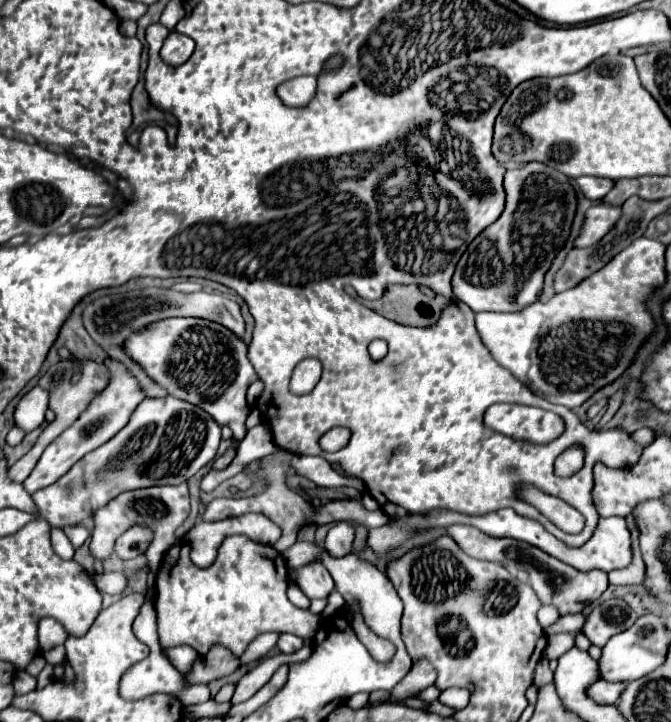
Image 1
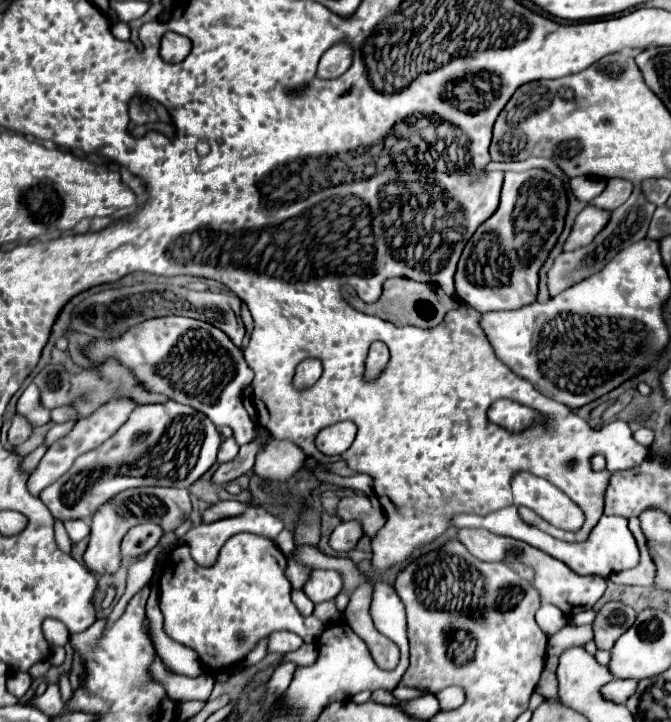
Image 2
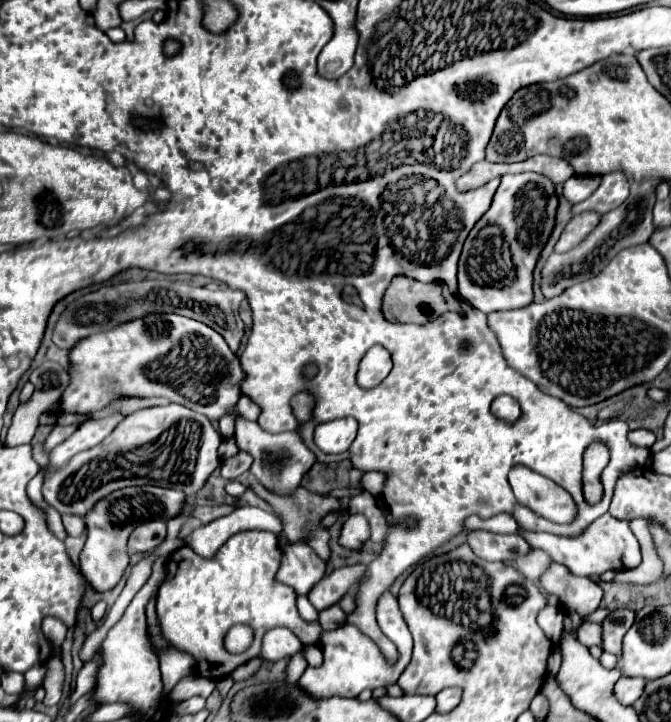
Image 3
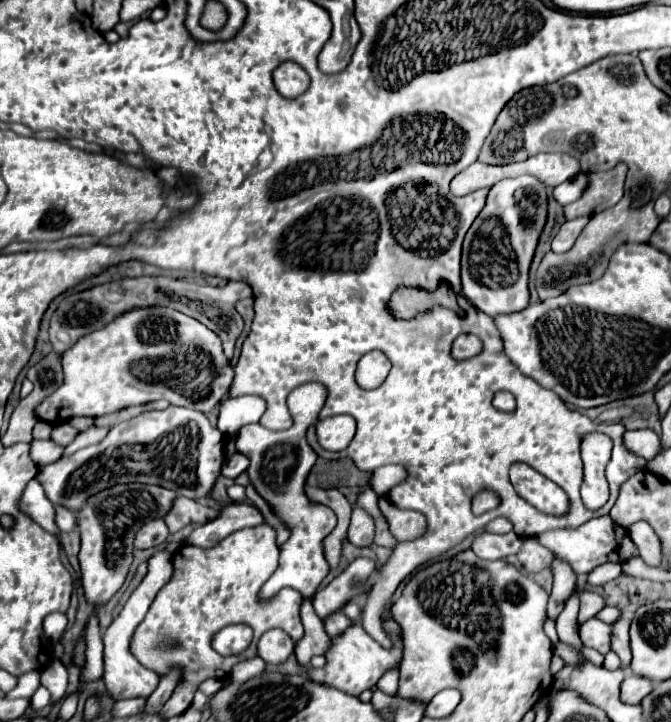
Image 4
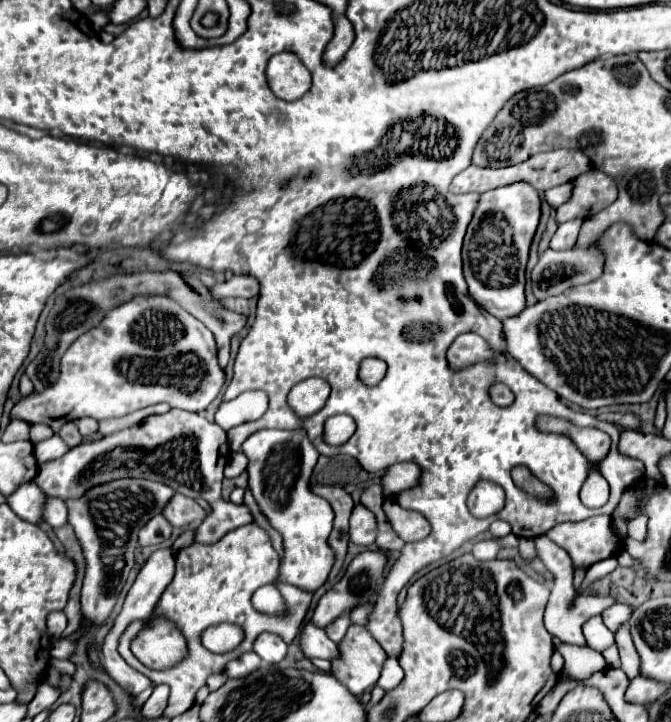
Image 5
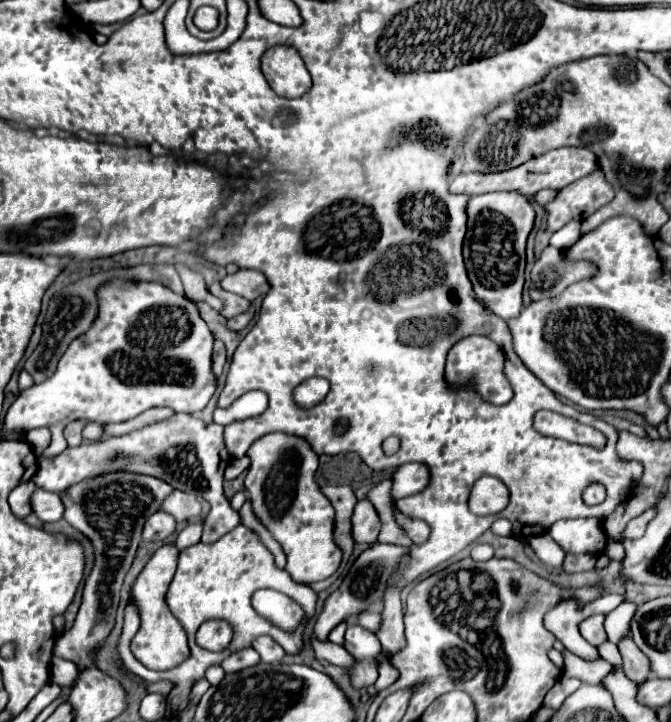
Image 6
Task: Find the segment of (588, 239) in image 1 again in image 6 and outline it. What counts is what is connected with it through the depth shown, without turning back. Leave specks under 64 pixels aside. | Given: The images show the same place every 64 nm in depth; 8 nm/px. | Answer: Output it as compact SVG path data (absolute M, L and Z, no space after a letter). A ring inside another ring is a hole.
M572 220L552 234L550 246L558 248L558 250L568 250L572 244L576 244L578 238L580 238L580 222Z

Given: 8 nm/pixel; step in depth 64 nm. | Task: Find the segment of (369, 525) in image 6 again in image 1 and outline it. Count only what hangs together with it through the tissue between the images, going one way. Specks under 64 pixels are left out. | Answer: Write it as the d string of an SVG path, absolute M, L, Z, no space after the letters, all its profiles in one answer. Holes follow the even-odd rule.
M336 522L326 536L326 552L332 558L342 558L352 550L354 540L354 528L346 522Z

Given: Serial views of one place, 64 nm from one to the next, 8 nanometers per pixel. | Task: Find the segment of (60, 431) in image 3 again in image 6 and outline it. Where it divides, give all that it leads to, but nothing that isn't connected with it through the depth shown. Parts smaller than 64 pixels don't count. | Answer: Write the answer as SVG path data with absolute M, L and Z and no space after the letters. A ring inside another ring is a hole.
M80 419L66 426L64 429L64 436L69 447L76 447L82 443L82 431L88 421L89 420Z

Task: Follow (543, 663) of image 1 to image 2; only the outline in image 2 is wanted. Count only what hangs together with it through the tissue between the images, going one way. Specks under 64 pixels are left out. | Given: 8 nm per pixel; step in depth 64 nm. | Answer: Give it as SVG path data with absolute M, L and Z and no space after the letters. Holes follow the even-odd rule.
M544 668L544 672L540 674L536 692L538 694L544 694L544 696L558 696L558 680L556 680L556 674L550 672L548 668Z

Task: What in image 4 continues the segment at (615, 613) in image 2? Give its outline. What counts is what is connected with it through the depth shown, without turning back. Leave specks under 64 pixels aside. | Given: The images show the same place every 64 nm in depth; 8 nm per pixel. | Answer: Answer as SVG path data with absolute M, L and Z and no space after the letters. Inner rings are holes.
M622 614L622 616L612 624L612 650L620 656L624 668L628 668L628 664L630 664L628 628L630 628L630 616L626 616L626 614Z

